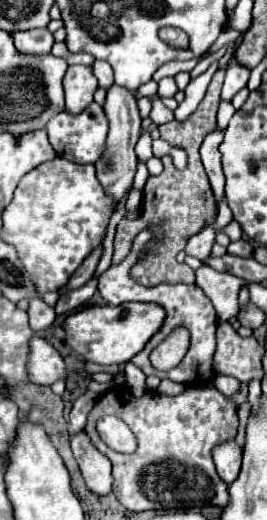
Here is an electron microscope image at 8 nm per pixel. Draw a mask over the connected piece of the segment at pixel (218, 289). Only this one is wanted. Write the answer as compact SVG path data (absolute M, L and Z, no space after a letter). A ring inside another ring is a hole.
M203 264L197 270L197 286L201 286L201 290L213 300L219 320L225 322L231 318L231 312L237 312L237 294L247 286L247 282L231 274L219 274L211 266Z

